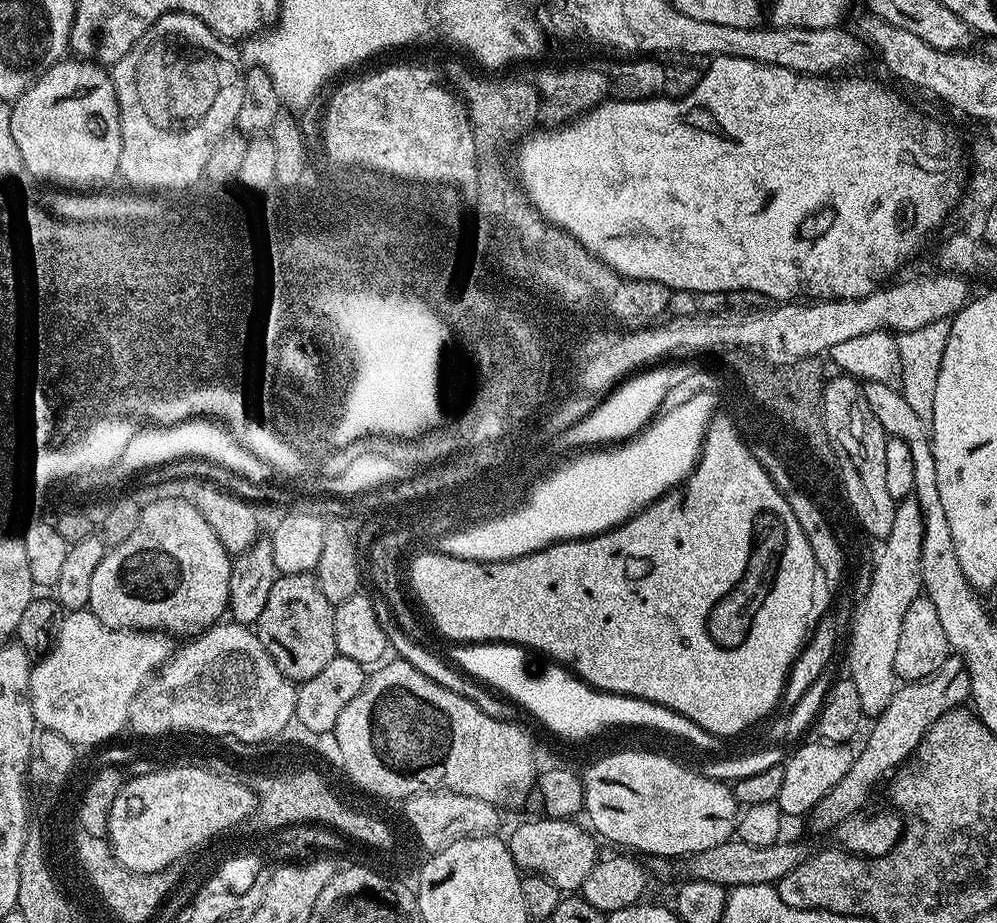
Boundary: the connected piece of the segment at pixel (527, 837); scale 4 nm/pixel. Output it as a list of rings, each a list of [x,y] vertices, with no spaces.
[[[539,819],[528,820],[525,824],[518,825],[513,830],[512,837],[507,837],[510,854],[521,873],[546,878],[554,882],[554,886],[559,888],[561,893],[575,893],[586,882],[590,870],[594,870],[598,859],[595,844],[597,841],[587,827],[579,828],[575,819]]]

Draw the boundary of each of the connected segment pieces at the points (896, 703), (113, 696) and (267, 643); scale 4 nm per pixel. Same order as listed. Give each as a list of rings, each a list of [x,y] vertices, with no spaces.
[[[955,654],[949,655],[948,660],[942,662],[942,666],[934,674],[930,674],[921,680],[901,683],[897,687],[896,693],[890,698],[890,706],[886,706],[886,710],[882,710],[882,714],[871,721],[872,729],[869,730],[868,737],[864,740],[864,749],[853,755],[850,770],[846,770],[842,782],[838,782],[838,786],[834,786],[834,790],[830,790],[830,794],[826,794],[826,798],[822,798],[822,802],[815,804],[807,817],[806,823],[816,832],[831,833],[837,824],[861,811],[867,805],[864,803],[871,798],[876,783],[891,768],[894,768],[893,770],[899,769],[909,759],[907,756],[911,757],[919,744],[923,742],[924,736],[930,730],[930,726],[934,726],[934,722],[938,722],[938,718],[942,718],[942,714],[952,711],[953,708],[961,707],[971,697],[971,694],[972,676],[968,673],[968,667],[964,663],[963,656]]]
[[[90,611],[68,612],[60,624],[56,645],[32,665],[28,693],[37,725],[45,732],[61,732],[72,740],[98,740],[115,732],[123,724],[132,693],[147,684],[150,677],[172,659],[172,643],[173,637],[163,632],[111,628]]]
[[[277,575],[270,590],[270,598],[262,609],[262,618],[254,625],[256,637],[262,642],[266,654],[274,658],[278,670],[287,680],[303,682],[314,678],[318,670],[326,667],[338,655],[334,642],[334,614],[336,609],[322,594],[315,575]]]

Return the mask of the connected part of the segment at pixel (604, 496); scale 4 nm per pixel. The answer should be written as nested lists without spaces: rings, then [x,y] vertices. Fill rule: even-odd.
[[[700,396],[700,400],[692,398],[692,404],[685,399],[663,414],[657,415],[643,430],[635,436],[623,441],[619,446],[600,450],[597,456],[588,460],[588,472],[580,476],[580,464],[576,460],[561,463],[563,469],[555,479],[544,483],[544,488],[532,496],[532,504],[528,508],[520,508],[516,516],[504,516],[504,520],[496,520],[496,524],[484,524],[484,528],[472,528],[472,532],[460,532],[460,536],[448,536],[448,540],[440,540],[440,548],[446,552],[455,552],[463,560],[513,560],[519,556],[529,556],[546,548],[550,539],[556,536],[581,533],[585,538],[607,533],[625,520],[631,520],[636,513],[641,512],[649,504],[659,500],[673,488],[684,483],[700,459],[700,449],[704,447],[704,437],[710,421],[713,419],[712,400],[708,396]],[[598,502],[604,502],[602,512],[598,512]]]

